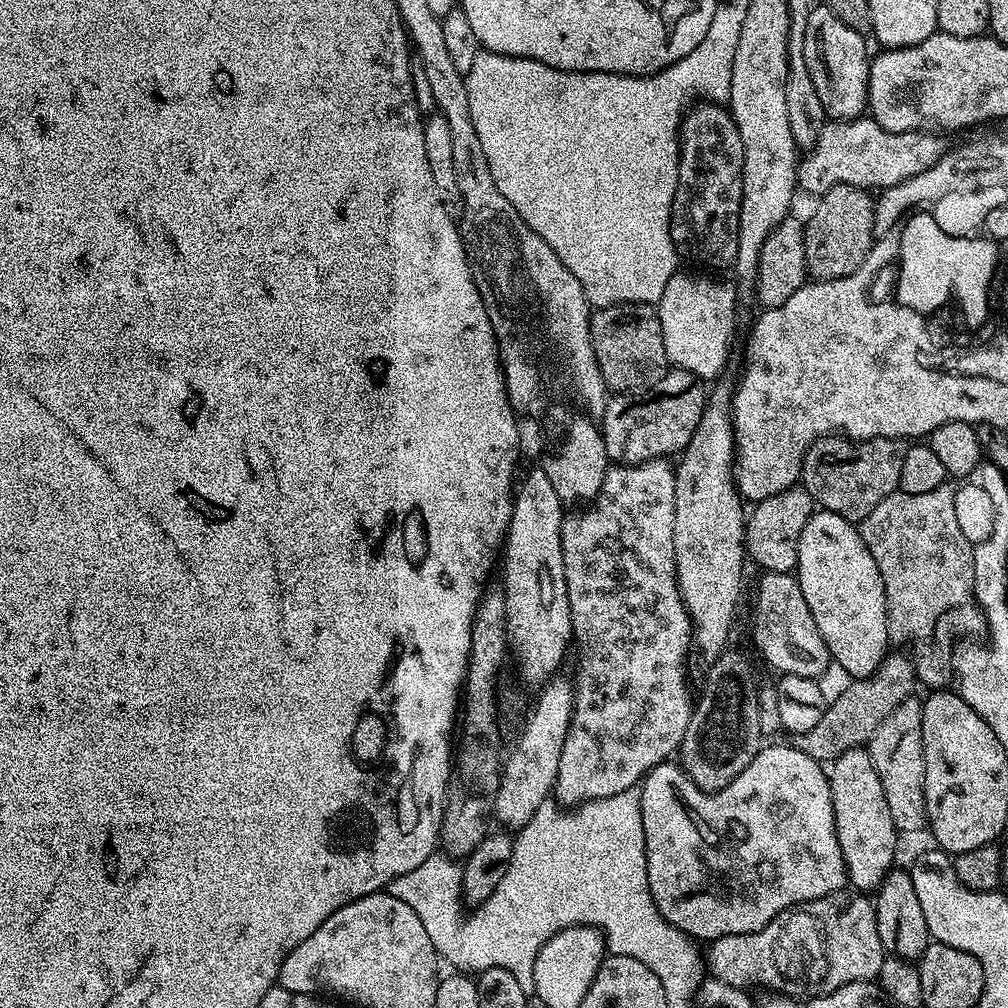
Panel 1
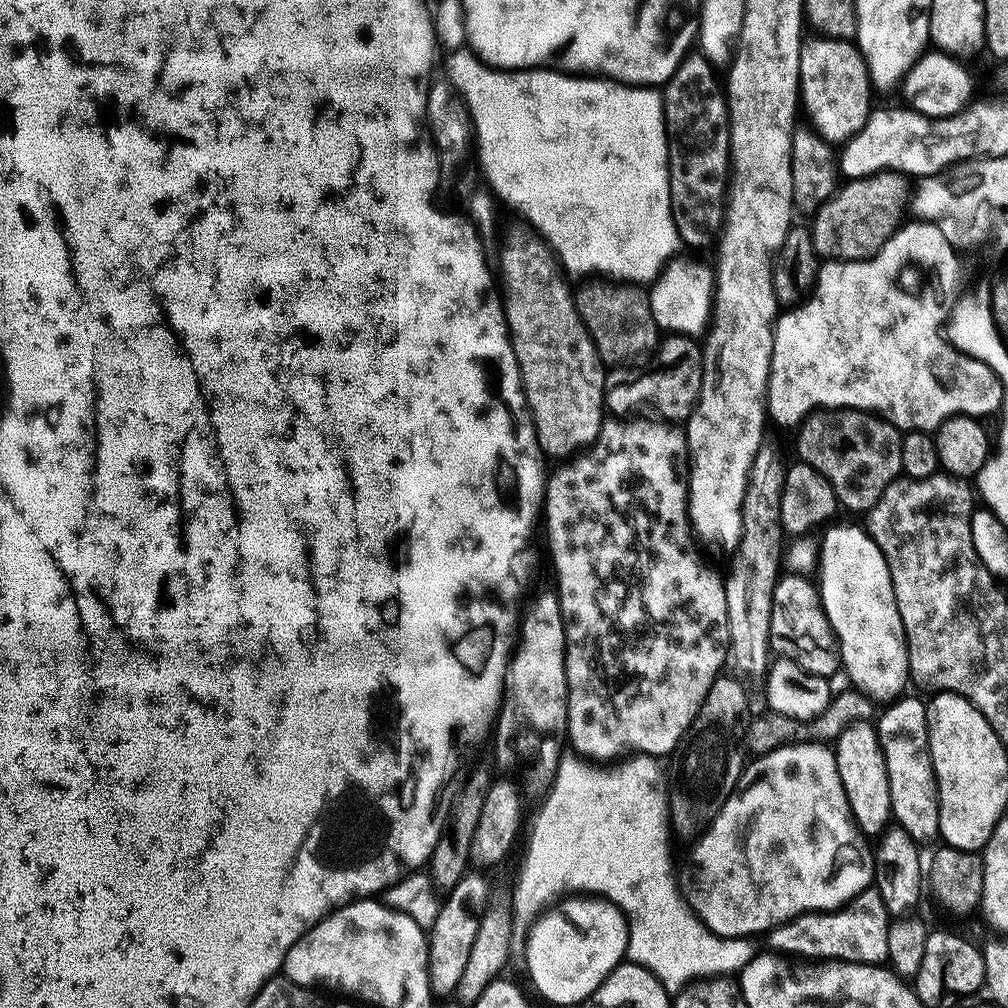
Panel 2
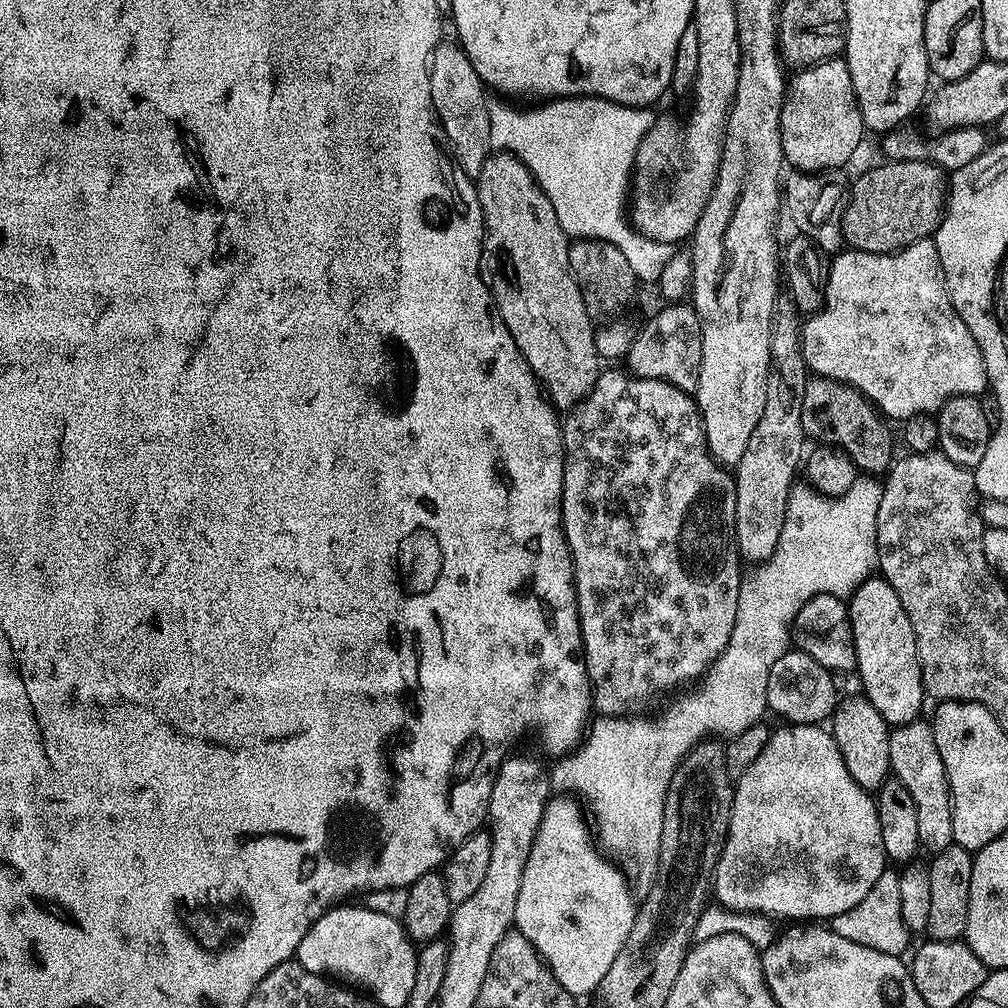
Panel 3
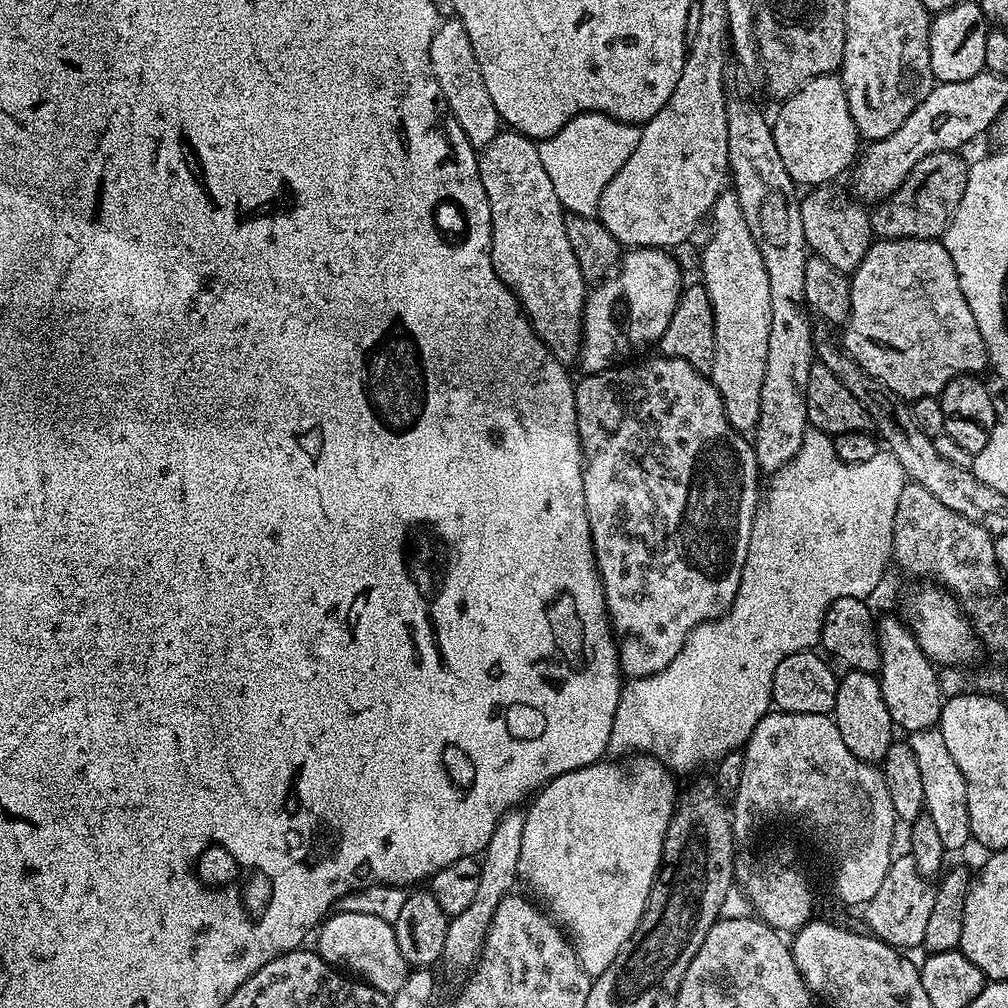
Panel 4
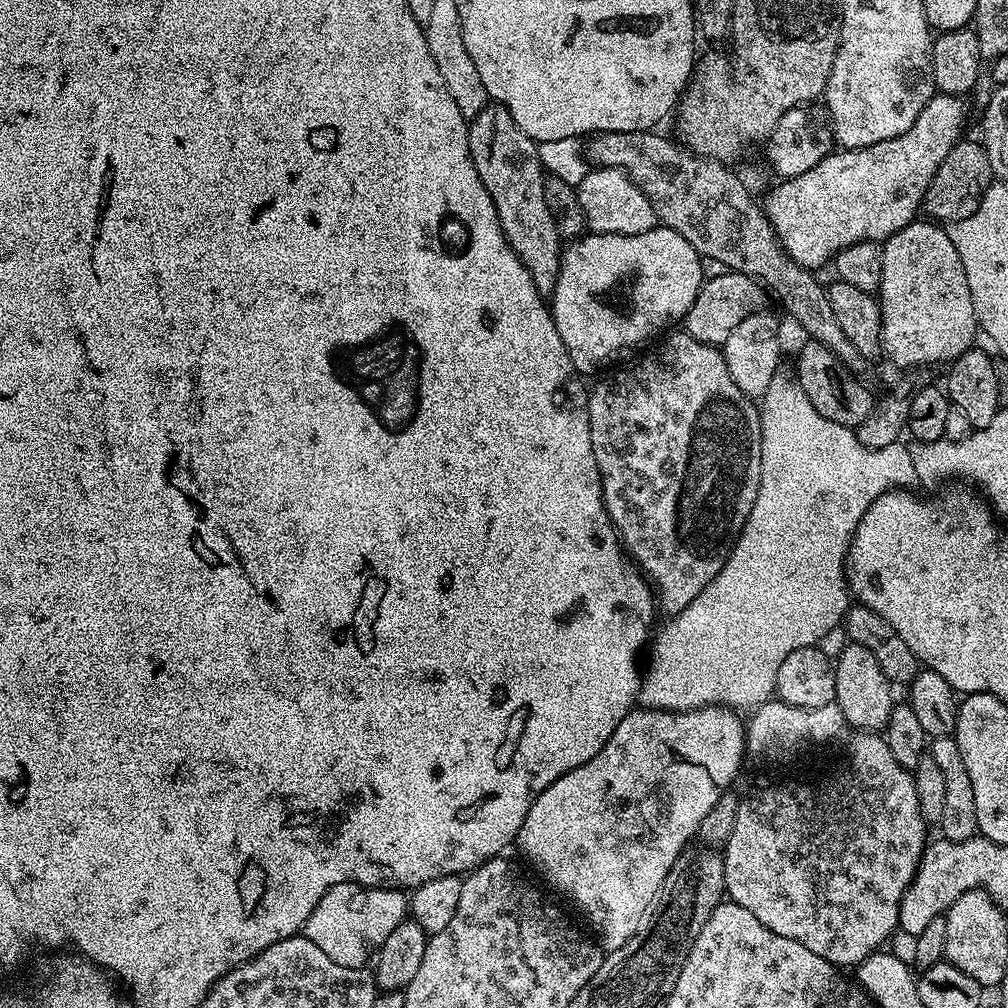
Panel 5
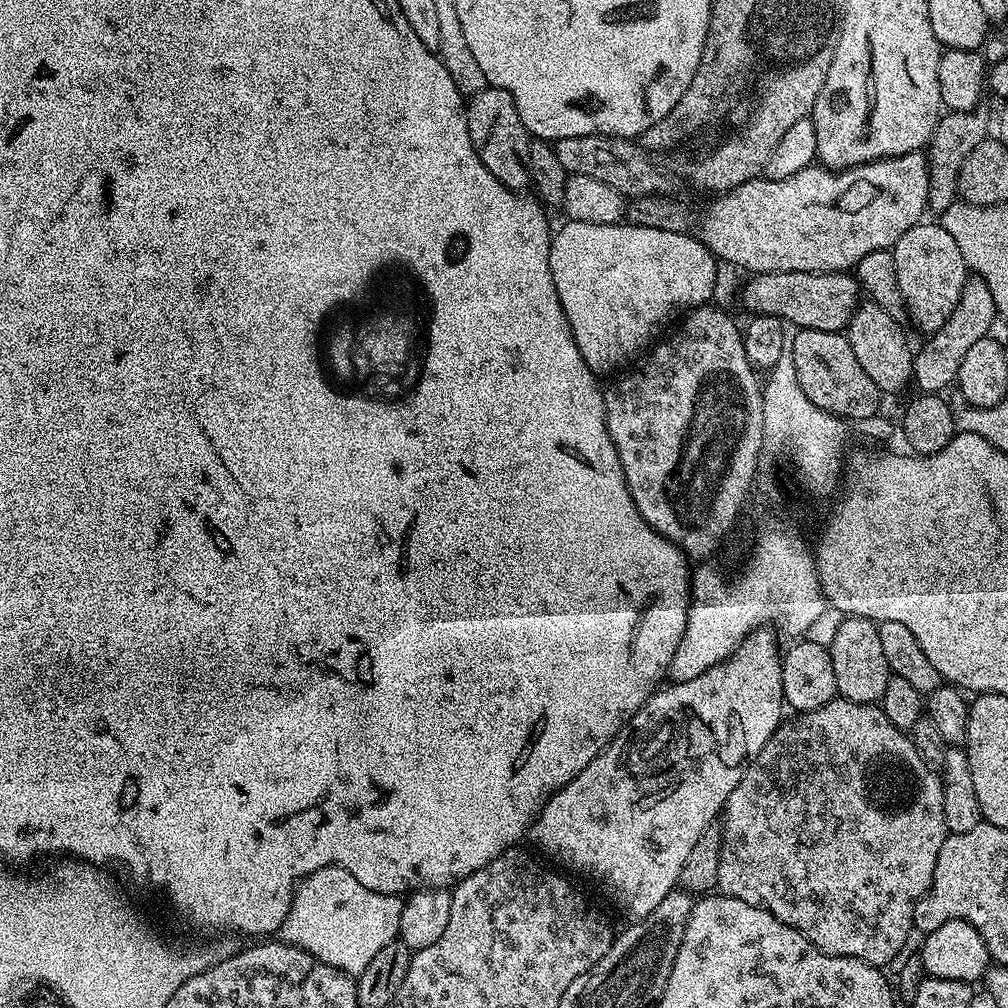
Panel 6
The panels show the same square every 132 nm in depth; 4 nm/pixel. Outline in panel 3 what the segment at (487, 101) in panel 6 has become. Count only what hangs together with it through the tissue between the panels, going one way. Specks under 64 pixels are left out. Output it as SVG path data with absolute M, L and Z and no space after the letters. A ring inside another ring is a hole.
M509 152L489 155L482 166L482 174L475 177L474 183L484 215L482 252L486 257L486 272L490 277L496 310L500 313L506 330L510 330L510 338L514 338L522 358L539 380L552 407L557 410L572 410L587 399L600 377L602 357L596 345L597 329L586 310L586 302L582 302L578 282L570 270L570 237L562 230L558 214L554 214L554 206L550 206L550 198L546 198L546 194L536 185L536 180L517 156L511 156Z

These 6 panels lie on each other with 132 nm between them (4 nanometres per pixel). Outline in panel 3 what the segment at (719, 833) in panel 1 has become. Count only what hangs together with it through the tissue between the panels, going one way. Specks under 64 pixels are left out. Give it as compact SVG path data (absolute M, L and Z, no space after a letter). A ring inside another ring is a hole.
M788 724L769 735L766 750L754 758L746 771L739 773L732 793L732 817L728 823L728 836L716 857L716 871L712 874L711 891L716 891L715 903L730 912L739 914L755 914L761 918L777 916L784 922L828 922L832 917L850 910L850 906L858 906L862 898L878 882L878 878L886 870L886 857L882 846L882 826L878 818L876 801L869 789L858 786L854 778L850 778L850 770L846 770L846 762L842 762L842 754L834 742L831 731L814 724Z

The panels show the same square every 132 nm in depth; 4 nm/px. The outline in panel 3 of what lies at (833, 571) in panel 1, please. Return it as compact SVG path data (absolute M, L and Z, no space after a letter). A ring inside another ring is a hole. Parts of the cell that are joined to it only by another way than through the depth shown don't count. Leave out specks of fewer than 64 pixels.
M867 578L861 581L855 592L847 601L848 621L852 627L854 650L856 651L855 675L860 675L863 695L882 714L889 726L908 724L921 715L920 707L926 701L922 670L918 662L918 650L914 638L914 626L910 626L910 618L906 618L906 610L902 610L902 602L898 602L898 594L894 594L894 586L887 584L883 578Z

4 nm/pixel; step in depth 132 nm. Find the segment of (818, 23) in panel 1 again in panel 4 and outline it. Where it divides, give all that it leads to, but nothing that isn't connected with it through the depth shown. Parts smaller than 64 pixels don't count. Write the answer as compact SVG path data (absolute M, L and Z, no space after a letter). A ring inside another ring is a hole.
M839 75L819 76L802 86L779 105L780 113L771 121L774 146L786 165L786 174L800 186L828 186L848 167L855 165L862 137L854 126L850 102Z

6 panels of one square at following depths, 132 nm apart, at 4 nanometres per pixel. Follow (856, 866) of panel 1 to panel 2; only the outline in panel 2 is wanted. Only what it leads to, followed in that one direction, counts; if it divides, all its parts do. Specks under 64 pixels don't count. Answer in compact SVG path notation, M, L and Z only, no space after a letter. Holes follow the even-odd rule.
M859 720L857 724L846 726L834 742L838 778L842 778L842 790L850 802L852 816L865 837L876 838L889 827L892 815L890 802L890 782L886 774L886 758L882 754L880 736L869 721Z

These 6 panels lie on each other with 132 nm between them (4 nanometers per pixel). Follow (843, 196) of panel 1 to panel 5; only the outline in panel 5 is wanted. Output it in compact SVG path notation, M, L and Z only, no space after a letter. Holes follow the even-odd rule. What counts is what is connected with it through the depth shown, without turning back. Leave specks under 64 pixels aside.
M967 138L961 139L952 149L950 154L946 154L946 158L942 158L942 166L938 166L938 170L934 174L934 178L930 182L930 186L924 195L922 212L929 221L932 222L955 222L957 220L965 220L975 214L980 208L980 197L988 191L989 184L993 183L994 175L990 162L987 160L987 152L983 143Z

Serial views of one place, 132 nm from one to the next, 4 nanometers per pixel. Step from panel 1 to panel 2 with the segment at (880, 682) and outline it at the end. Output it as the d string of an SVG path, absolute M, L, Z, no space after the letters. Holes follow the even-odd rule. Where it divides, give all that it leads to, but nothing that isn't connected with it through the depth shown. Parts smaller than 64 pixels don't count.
M855 690L835 693L832 697L832 703L820 716L815 716L813 720L795 720L786 714L778 714L771 710L764 710L761 716L753 715L747 721L742 744L753 757L765 756L774 750L778 750L782 746L795 743L806 744L809 742L835 742L842 730L846 730L846 726L857 724L859 720L871 721L873 701Z

